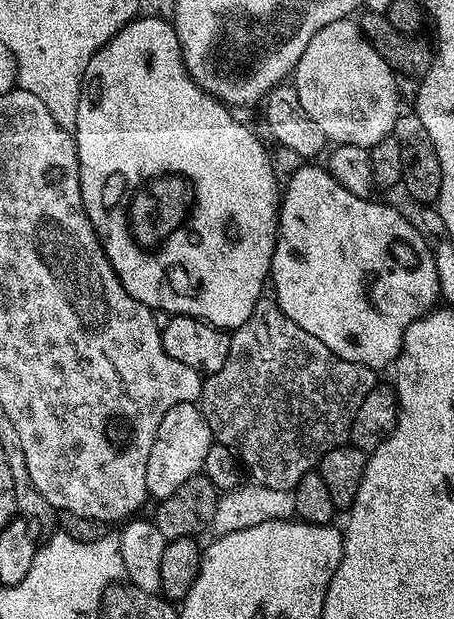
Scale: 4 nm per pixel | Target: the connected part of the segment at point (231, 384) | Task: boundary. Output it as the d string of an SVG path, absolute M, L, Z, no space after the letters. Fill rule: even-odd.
M262 297L257 300L257 304L253 306L253 312L242 327L236 328L232 332L229 341L229 352L227 353L227 361L223 361L223 365L218 371L212 372L204 380L201 388L201 397L199 406L202 414L205 415L207 425L213 434L214 440L218 444L230 449L235 456L236 462L241 463L249 470L248 478L254 483L263 483L273 489L283 489L284 491L292 491L293 486L299 481L299 477L303 477L309 471L314 470L318 466L319 460L323 452L334 446L338 442L340 435L344 436L348 432L349 427L353 424L355 413L359 409L359 405L363 401L363 397L367 397L367 393L371 393L371 389L378 386L378 372L372 367L349 361L343 357L339 357L331 349L327 349L327 345L323 345L323 341L319 341L319 337L315 337L311 333L307 333L307 329L303 329L293 319L290 319L272 298ZM257 321L261 321L261 328L257 333L257 375L260 379L255 379L255 325Z

